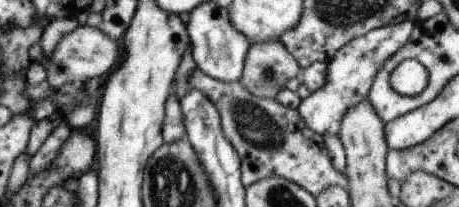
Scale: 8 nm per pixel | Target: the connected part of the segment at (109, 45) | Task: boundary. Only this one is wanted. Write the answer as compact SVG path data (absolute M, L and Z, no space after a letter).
M78 26L70 34L66 34L54 48L52 60L44 64L46 68L46 82L50 84L52 92L58 92L64 84L84 84L92 78L98 78L106 72L110 72L112 64L118 60L118 44L104 34L102 30L90 28L90 26Z

